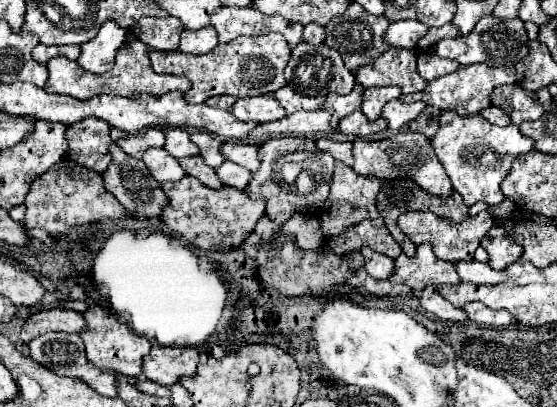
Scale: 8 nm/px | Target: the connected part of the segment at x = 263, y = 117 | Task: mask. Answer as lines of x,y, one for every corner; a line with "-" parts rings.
258,95
258,97
244,97
238,99
232,107
232,115
240,121
256,121
256,123
268,123
274,119
284,117
284,109
280,103
268,95

